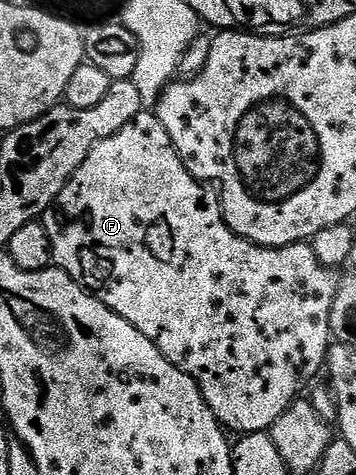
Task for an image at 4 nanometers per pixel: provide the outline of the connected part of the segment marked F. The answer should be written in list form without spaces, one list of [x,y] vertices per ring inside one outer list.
[[[143,111],[132,119],[116,135],[96,143],[92,151],[80,163],[80,167],[72,175],[72,179],[60,191],[60,195],[50,204],[44,214],[44,224],[50,240],[50,256],[57,268],[65,271],[70,278],[81,285],[87,293],[91,293],[100,303],[104,303],[116,315],[128,319],[136,331],[148,335],[152,343],[162,354],[180,371],[184,371],[200,387],[208,407],[216,415],[218,424],[225,427],[231,434],[245,435],[247,433],[265,433],[272,429],[273,424],[286,411],[291,404],[299,400],[302,384],[310,381],[319,372],[323,372],[326,364],[326,355],[330,352],[332,334],[330,332],[330,308],[336,299],[336,291],[340,284],[340,277],[327,265],[322,265],[320,259],[316,259],[316,251],[308,243],[285,245],[279,249],[273,249],[267,245],[257,245],[246,241],[240,235],[236,235],[226,225],[222,217],[222,203],[217,192],[209,193],[207,186],[198,181],[184,167],[182,160],[178,158],[176,147],[164,131],[164,123],[153,112]]]

